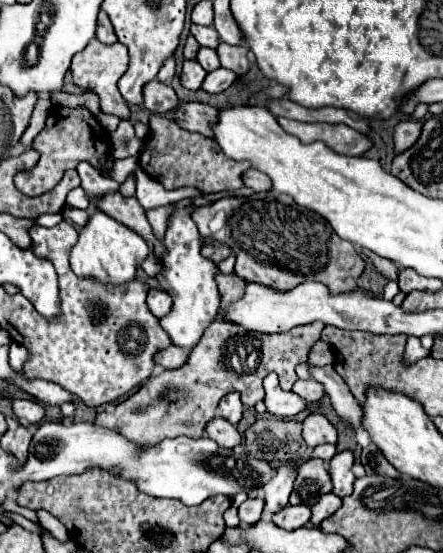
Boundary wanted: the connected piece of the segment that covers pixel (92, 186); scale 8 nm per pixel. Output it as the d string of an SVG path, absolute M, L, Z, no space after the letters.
M86 162L78 164L76 170L78 170L80 178L82 178L80 186L86 190L88 198L90 198L90 204L94 204L98 198L104 198L110 192L118 192L118 188L120 188L116 180L106 180L100 170L88 166Z

